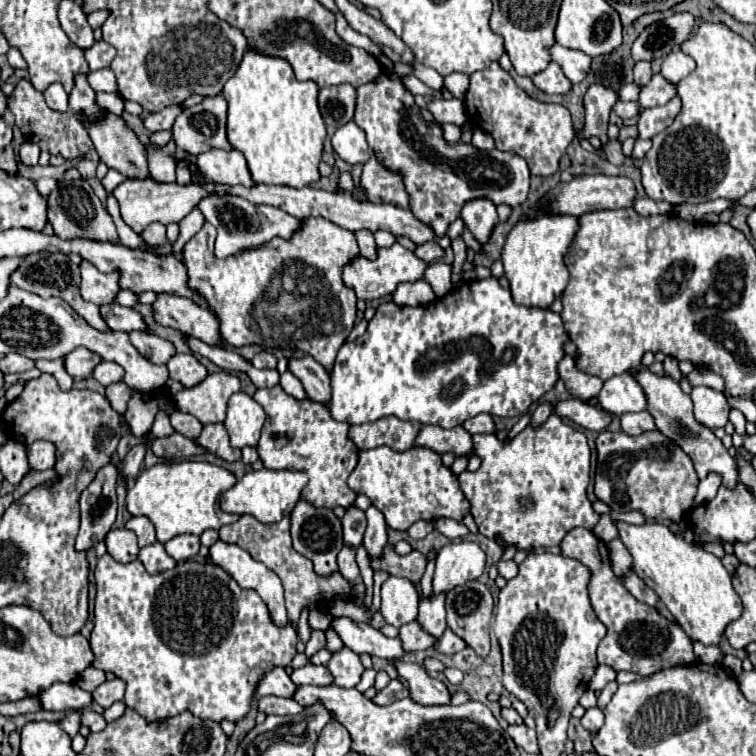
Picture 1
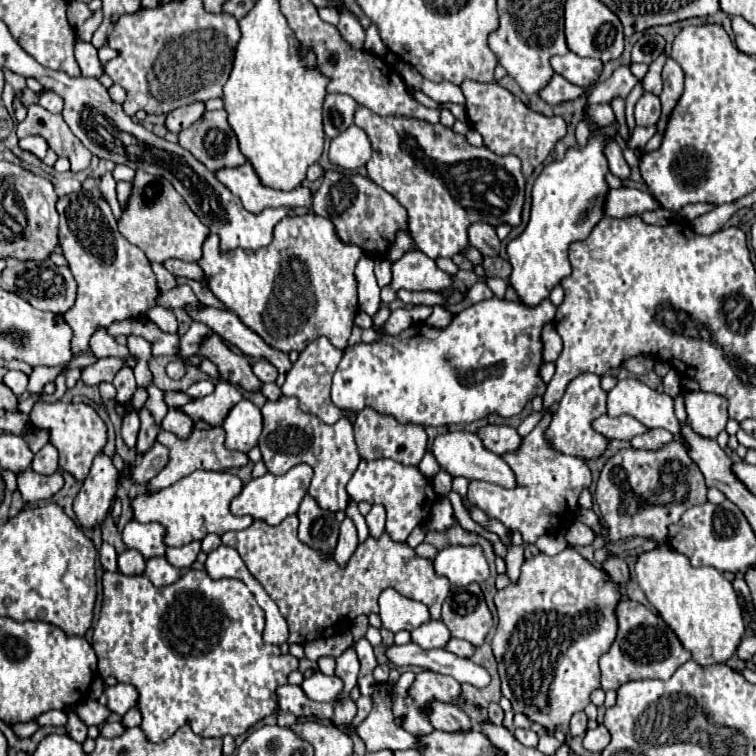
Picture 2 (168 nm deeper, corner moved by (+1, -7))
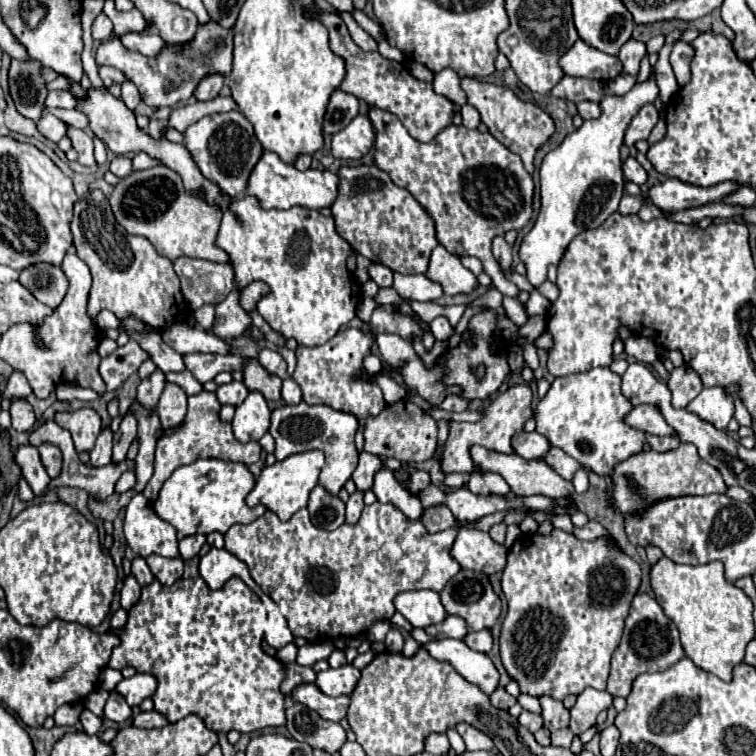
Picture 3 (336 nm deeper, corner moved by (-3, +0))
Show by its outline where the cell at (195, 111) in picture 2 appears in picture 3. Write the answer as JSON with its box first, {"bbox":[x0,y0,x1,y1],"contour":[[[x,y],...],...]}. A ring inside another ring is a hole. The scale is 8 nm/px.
{"bbox":[196,72,224,100],"contour":[[[214,72],[214,74],[208,74],[208,76],[204,76],[202,80],[200,80],[200,84],[198,84],[198,88],[196,88],[196,98],[198,100],[212,100],[212,98],[216,98],[218,96],[218,92],[222,90],[222,86],[224,86],[224,74],[220,74],[220,72]]]}

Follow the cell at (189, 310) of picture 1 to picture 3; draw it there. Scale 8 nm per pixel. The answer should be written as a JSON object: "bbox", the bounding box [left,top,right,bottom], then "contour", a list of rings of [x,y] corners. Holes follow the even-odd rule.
{"bbox":[244,360,282,402],"contour":[[[252,360],[252,366],[248,366],[248,370],[244,370],[244,384],[248,390],[258,390],[264,394],[266,400],[274,400],[278,402],[280,396],[280,388],[282,388],[282,380],[270,372],[266,372],[258,360]]]}

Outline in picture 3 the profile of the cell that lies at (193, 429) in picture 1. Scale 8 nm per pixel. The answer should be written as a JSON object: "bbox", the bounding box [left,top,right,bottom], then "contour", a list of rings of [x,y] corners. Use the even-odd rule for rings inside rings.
{"bbox":[156,384,186,428],"contour":[[[166,384],[156,404],[156,414],[164,428],[178,426],[186,414],[186,392],[176,384]]]}

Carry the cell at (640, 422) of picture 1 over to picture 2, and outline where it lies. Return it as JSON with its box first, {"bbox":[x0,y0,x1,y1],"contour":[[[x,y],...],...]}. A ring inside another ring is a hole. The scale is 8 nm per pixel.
{"bbox":[630,429,674,449],"contour":[[[648,429],[646,433],[632,437],[630,443],[636,449],[658,449],[660,445],[666,445],[672,439],[674,439],[674,435],[666,429]]]}

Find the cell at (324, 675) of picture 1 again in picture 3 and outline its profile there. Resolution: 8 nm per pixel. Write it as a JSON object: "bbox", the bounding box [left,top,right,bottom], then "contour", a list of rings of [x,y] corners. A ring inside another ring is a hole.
{"bbox":[316,664,360,696],"contour":[[[344,664],[336,670],[328,668],[326,672],[318,672],[316,686],[328,696],[342,696],[350,694],[358,684],[358,680],[360,680],[360,670],[350,664]]]}

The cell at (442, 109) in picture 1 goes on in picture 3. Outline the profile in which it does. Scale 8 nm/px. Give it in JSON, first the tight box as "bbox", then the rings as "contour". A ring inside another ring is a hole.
{"bbox":[320,12,454,142],"contour":[[[322,12],[320,20],[330,32],[332,52],[342,56],[346,62],[346,78],[340,84],[340,90],[354,94],[358,100],[364,100],[374,108],[396,114],[404,124],[404,128],[410,132],[410,136],[416,138],[418,142],[432,142],[438,132],[442,132],[446,126],[452,124],[454,104],[446,96],[436,94],[430,82],[422,82],[414,78],[404,64],[386,60],[380,56],[380,52],[364,52],[362,48],[358,48],[352,42],[344,20],[338,14]]]}

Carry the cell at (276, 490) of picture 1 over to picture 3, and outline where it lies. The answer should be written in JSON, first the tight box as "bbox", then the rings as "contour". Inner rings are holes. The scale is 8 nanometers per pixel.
{"bbox":[246,450,324,520],"contour":[[[308,450],[308,452],[292,454],[292,456],[276,462],[274,466],[266,466],[256,480],[254,490],[246,498],[248,506],[262,504],[268,510],[272,510],[274,514],[278,514],[280,520],[290,520],[294,512],[298,512],[300,508],[304,508],[308,504],[310,490],[318,484],[318,474],[320,474],[322,466],[324,466],[322,450]]]}

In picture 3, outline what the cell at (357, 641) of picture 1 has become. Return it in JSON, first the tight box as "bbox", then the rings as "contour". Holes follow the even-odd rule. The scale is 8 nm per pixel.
{"bbox":[424,640,500,694],"contour":[[[436,640],[424,646],[436,660],[448,662],[464,680],[476,684],[484,694],[492,694],[500,682],[500,674],[486,654],[474,652],[464,640]]]}

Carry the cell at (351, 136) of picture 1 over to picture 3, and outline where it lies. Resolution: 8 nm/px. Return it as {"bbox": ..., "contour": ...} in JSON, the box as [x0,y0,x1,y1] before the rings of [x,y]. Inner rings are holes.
{"bbox":[332,114,374,160],"contour":[[[358,114],[344,130],[332,136],[332,154],[340,160],[360,160],[374,144],[374,128],[368,116]]]}

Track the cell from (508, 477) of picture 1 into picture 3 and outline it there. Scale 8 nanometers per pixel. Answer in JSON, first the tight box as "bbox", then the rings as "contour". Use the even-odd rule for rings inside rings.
{"bbox":[544,448,580,478],"contour":[[[552,448],[546,456],[544,456],[544,462],[548,462],[562,478],[572,478],[572,474],[580,468],[580,464],[572,458],[572,456],[568,456],[564,450],[560,450],[560,448]]]}

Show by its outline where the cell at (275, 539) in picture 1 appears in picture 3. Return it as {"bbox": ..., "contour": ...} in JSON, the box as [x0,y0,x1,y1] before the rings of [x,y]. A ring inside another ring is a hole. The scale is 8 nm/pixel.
{"bbox":[224,502,460,642],"contour":[[[374,502],[364,506],[364,512],[356,524],[342,524],[332,532],[316,528],[310,522],[308,510],[304,508],[298,510],[288,522],[282,522],[274,512],[268,510],[250,524],[232,526],[224,538],[226,550],[248,566],[254,582],[280,606],[294,636],[302,636],[308,642],[330,642],[340,638],[356,638],[366,634],[378,620],[390,620],[396,612],[394,596],[400,592],[422,588],[440,592],[446,582],[460,572],[460,564],[450,554],[456,534],[456,528],[430,534],[420,520],[410,520],[394,506]]]}

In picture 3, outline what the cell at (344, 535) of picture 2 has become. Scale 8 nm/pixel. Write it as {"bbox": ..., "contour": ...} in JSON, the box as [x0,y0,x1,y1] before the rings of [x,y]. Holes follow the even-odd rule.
{"bbox":[346,490,364,522],"contour":[[[356,490],[346,502],[346,522],[358,522],[364,508],[364,492]]]}

